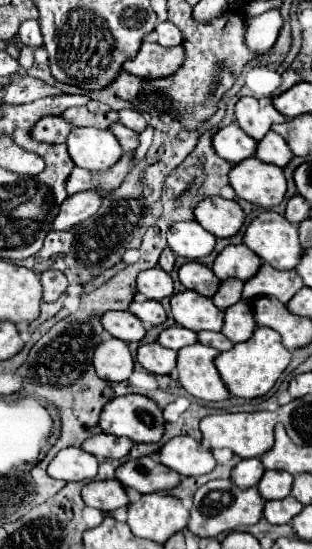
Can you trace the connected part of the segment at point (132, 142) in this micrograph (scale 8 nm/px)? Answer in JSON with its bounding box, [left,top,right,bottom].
[110,123,140,153]

